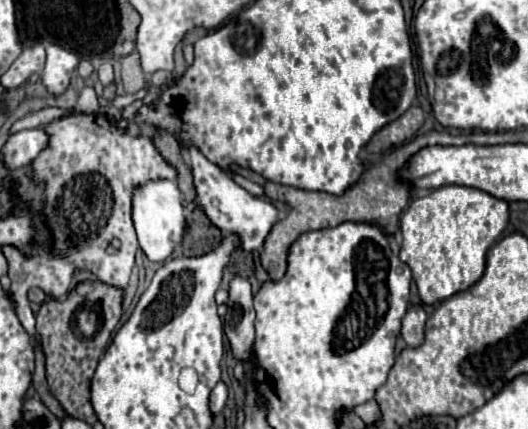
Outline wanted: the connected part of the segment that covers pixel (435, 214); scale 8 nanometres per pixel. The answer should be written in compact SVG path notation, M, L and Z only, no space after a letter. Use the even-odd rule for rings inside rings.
M442 186L424 198L412 200L400 220L400 230L402 230L400 260L406 262L412 270L422 304L430 304L430 306L438 304L438 302L474 286L484 274L488 248L496 242L496 238L502 234L506 224L508 224L508 202L498 200L478 188Z

